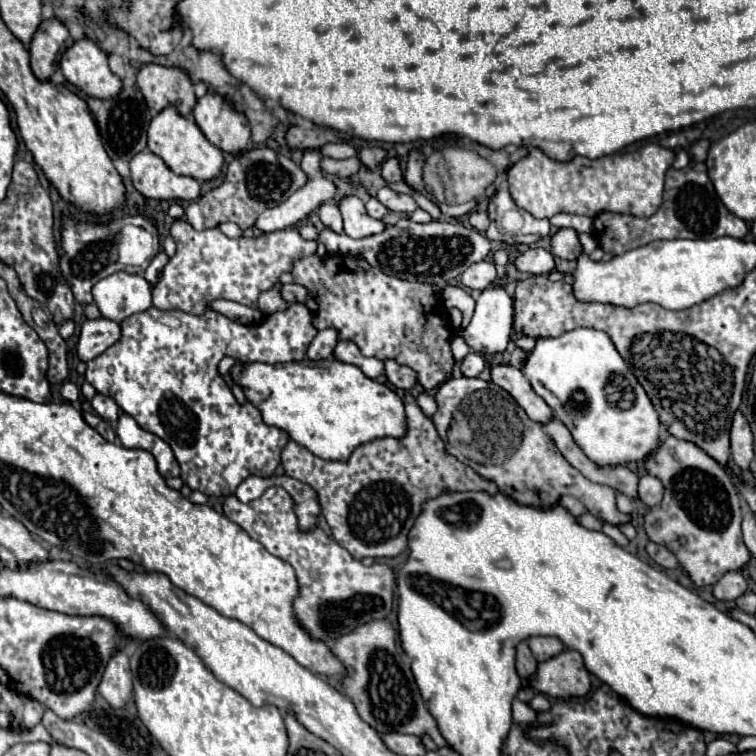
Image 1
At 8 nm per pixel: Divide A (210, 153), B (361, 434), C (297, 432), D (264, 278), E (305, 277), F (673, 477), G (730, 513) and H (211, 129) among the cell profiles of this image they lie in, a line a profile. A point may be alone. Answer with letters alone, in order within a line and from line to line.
A
B C
D
E
F G
H

